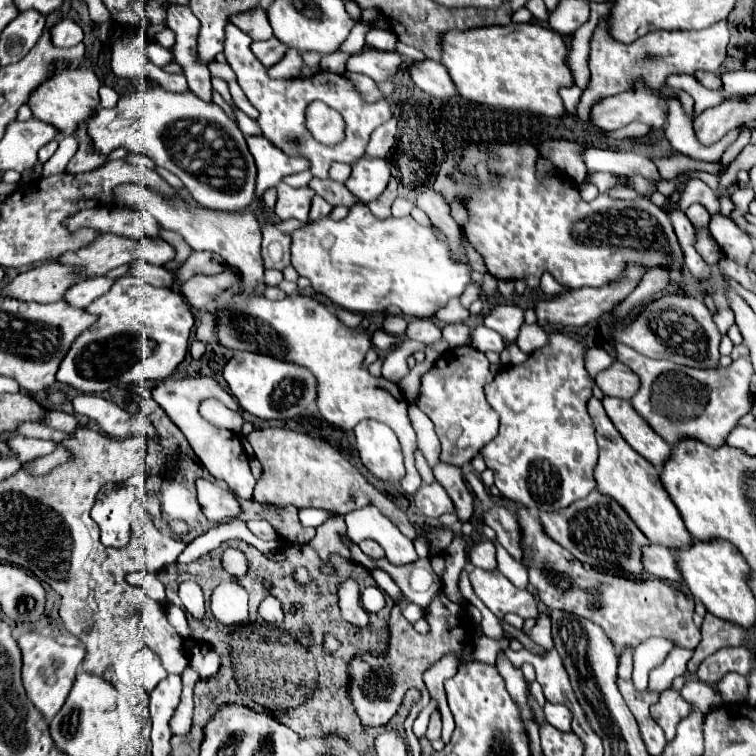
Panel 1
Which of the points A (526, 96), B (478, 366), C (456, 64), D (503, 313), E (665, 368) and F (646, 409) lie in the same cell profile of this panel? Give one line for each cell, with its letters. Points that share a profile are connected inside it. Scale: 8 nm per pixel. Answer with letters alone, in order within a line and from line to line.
A C
B
D
E F

